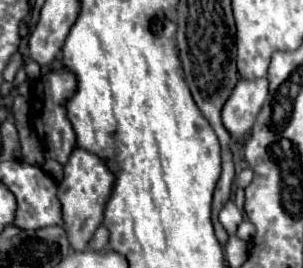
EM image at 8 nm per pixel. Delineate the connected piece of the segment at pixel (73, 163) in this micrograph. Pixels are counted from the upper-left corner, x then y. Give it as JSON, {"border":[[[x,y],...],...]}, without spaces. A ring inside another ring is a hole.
{"border":[[[81,147],[73,149],[65,165],[65,177],[59,185],[59,201],[63,205],[63,221],[65,221],[63,229],[67,231],[69,243],[75,251],[87,249],[87,243],[93,237],[95,229],[103,223],[103,211],[111,195],[113,183],[115,183],[115,173],[107,167],[107,163],[101,157]]]}

